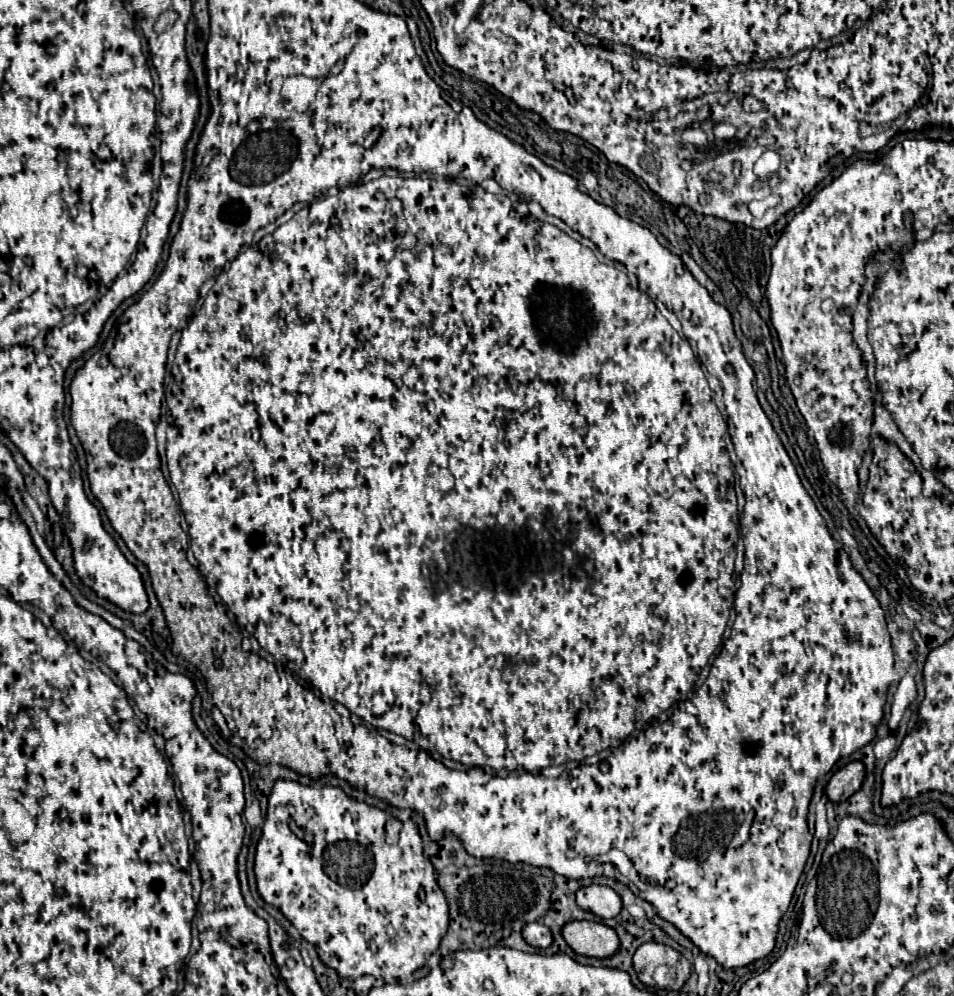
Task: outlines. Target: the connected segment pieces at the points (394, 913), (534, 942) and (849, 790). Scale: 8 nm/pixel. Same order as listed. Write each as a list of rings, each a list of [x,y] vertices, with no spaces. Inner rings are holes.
[[[278,780],[272,788],[272,794],[268,798],[268,812],[266,812],[266,822],[262,826],[262,838],[258,842],[256,848],[256,882],[258,882],[258,894],[262,896],[264,902],[280,908],[280,912],[292,922],[292,926],[300,932],[300,936],[304,940],[308,940],[316,950],[320,960],[334,968],[340,976],[348,978],[348,980],[356,980],[364,974],[372,974],[372,976],[386,976],[386,980],[404,980],[408,974],[412,974],[414,970],[422,968],[428,958],[432,956],[432,952],[438,948],[440,938],[444,936],[446,928],[448,928],[448,904],[446,898],[440,890],[440,886],[436,884],[434,878],[434,868],[430,858],[426,858],[422,854],[422,842],[418,836],[416,826],[410,826],[408,830],[402,830],[402,836],[398,840],[398,844],[390,846],[384,840],[384,824],[388,820],[388,814],[376,808],[368,808],[362,802],[356,802],[352,798],[348,798],[340,788],[332,788],[332,786],[324,786],[324,788],[312,788],[312,786],[302,786],[298,782],[288,782],[288,780]]]
[[[532,922],[524,926],[524,940],[534,948],[548,948],[552,944],[552,934],[542,922]]]
[[[850,762],[844,768],[840,768],[826,784],[826,796],[830,802],[842,802],[850,798],[864,780],[864,764],[862,762]]]

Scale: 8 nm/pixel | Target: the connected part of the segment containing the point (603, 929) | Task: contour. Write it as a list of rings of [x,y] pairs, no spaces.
[[[574,920],[564,924],[562,936],[566,944],[582,956],[594,956],[594,958],[608,958],[612,956],[618,946],[618,934],[614,928],[604,926],[600,922],[588,922],[588,920]]]

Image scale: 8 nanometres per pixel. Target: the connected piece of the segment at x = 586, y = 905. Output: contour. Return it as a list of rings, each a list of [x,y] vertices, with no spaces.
[[[590,884],[590,886],[580,888],[576,892],[576,904],[582,910],[592,912],[600,918],[614,918],[622,910],[620,896],[612,888],[598,886],[598,884]]]

